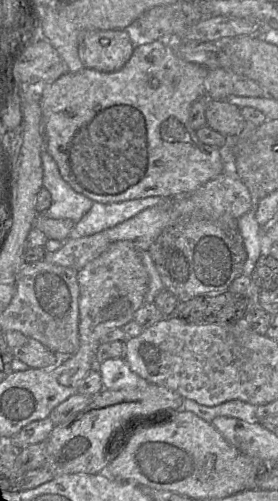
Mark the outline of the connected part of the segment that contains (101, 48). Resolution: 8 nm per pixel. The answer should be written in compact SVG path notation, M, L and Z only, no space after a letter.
M126 29L91 30L82 33L79 53L85 68L115 72L129 61L134 49Z

